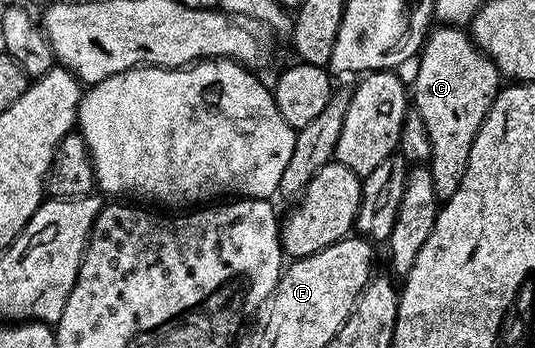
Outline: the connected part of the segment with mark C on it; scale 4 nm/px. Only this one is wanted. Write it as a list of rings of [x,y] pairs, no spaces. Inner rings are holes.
[[[435,26],[427,34],[417,60],[412,107],[423,119],[431,143],[428,166],[432,185],[439,200],[445,201],[456,193],[464,177],[472,141],[498,96],[500,76],[494,62],[478,49],[465,30],[457,27]]]

